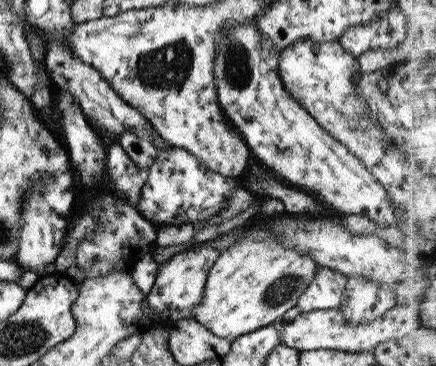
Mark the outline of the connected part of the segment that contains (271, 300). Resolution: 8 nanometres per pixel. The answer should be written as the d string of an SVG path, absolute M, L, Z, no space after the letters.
M248 229L243 237L240 237L235 243L228 245L224 250L219 252L218 258L212 263L212 266L208 269L208 274L206 274L205 285L203 288L203 295L201 301L192 309L191 319L204 325L206 330L214 333L220 338L231 340L235 339L237 336L242 336L247 332L254 332L259 328L272 325L276 322L288 308L296 304L298 296L301 292L310 284L310 281L314 278L315 272L317 271L317 264L309 257L300 254L296 249L289 249L281 243L281 236L277 235L274 231L269 231L268 229Z

